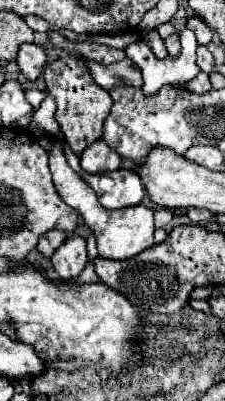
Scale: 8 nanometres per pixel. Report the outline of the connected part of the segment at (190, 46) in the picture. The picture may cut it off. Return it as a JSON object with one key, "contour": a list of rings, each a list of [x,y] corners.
{"contour":[[[184,28],[180,32],[180,42],[182,42],[182,54],[178,58],[164,58],[164,60],[158,60],[152,54],[150,46],[144,44],[144,40],[132,42],[126,48],[128,58],[144,74],[144,86],[142,86],[144,96],[154,96],[154,94],[158,94],[158,90],[162,86],[184,84],[200,74],[200,68],[196,64],[196,46],[198,44],[196,44],[194,32]]]}

